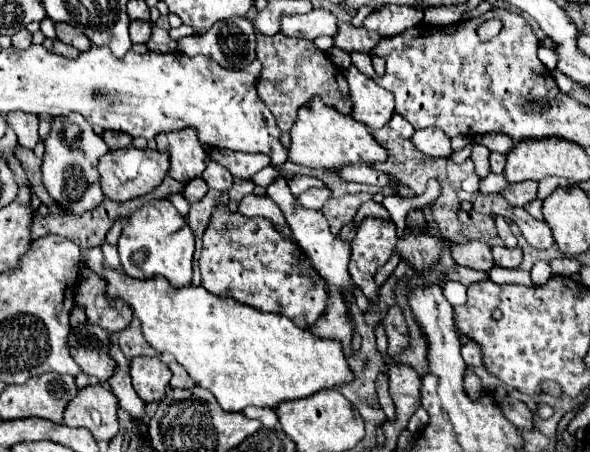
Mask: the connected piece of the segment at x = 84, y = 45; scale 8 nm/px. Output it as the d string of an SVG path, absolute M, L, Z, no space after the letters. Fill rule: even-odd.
M56 24L56 32L64 44L70 44L70 46L78 48L80 52L86 52L92 46L90 40L78 28L74 28L70 24Z

